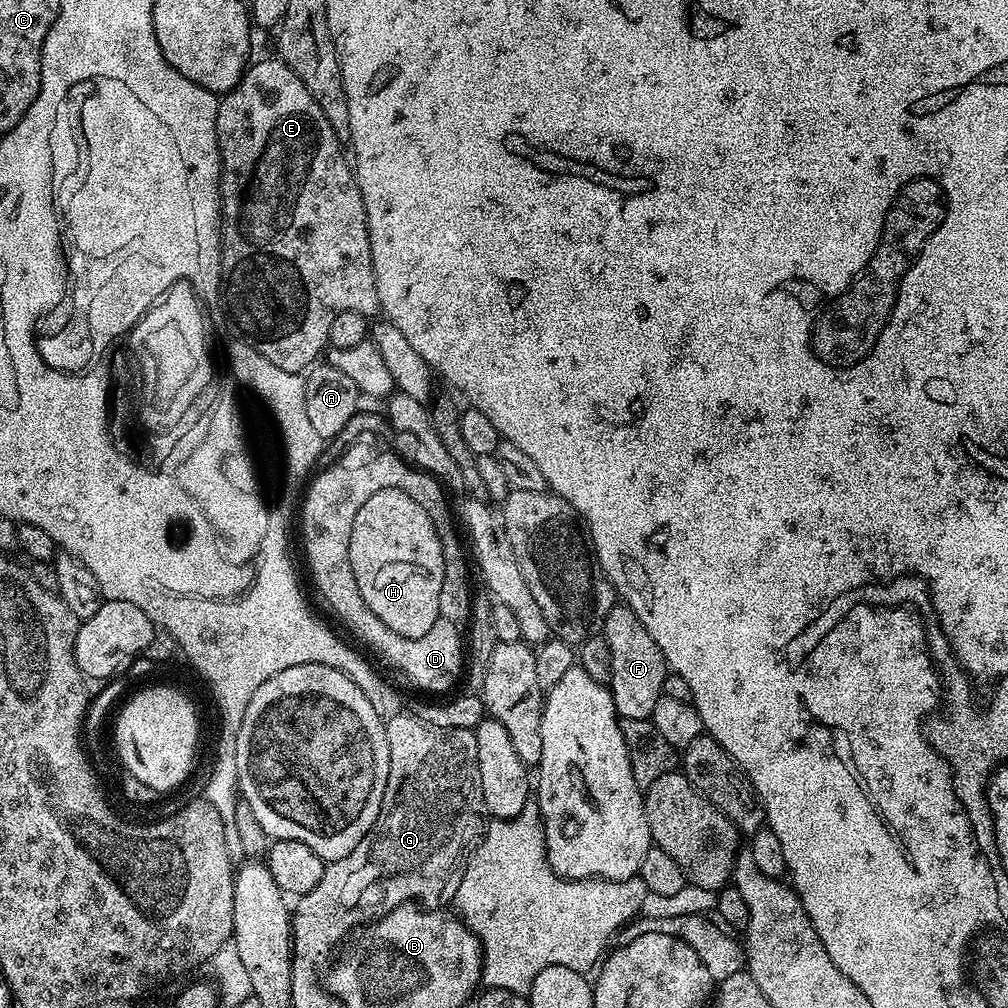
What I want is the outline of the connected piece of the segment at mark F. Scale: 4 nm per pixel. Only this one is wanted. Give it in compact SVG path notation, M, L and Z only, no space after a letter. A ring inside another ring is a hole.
M623 602L613 603L612 609L604 619L602 635L606 638L606 646L610 646L610 670L612 671L610 691L614 698L617 716L626 720L649 719L658 698L664 695L664 679L670 671L662 650L658 650L658 642L650 638L638 614L634 614L634 610L630 610Z

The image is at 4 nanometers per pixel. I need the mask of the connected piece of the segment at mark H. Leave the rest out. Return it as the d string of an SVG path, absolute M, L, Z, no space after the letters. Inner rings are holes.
M384 488L363 502L348 536L350 570L354 572L354 582L358 582L366 606L370 606L394 634L402 634L402 638L422 638L422 634L428 633L430 626L441 619L438 594L443 582L442 542L429 515L402 490Z

